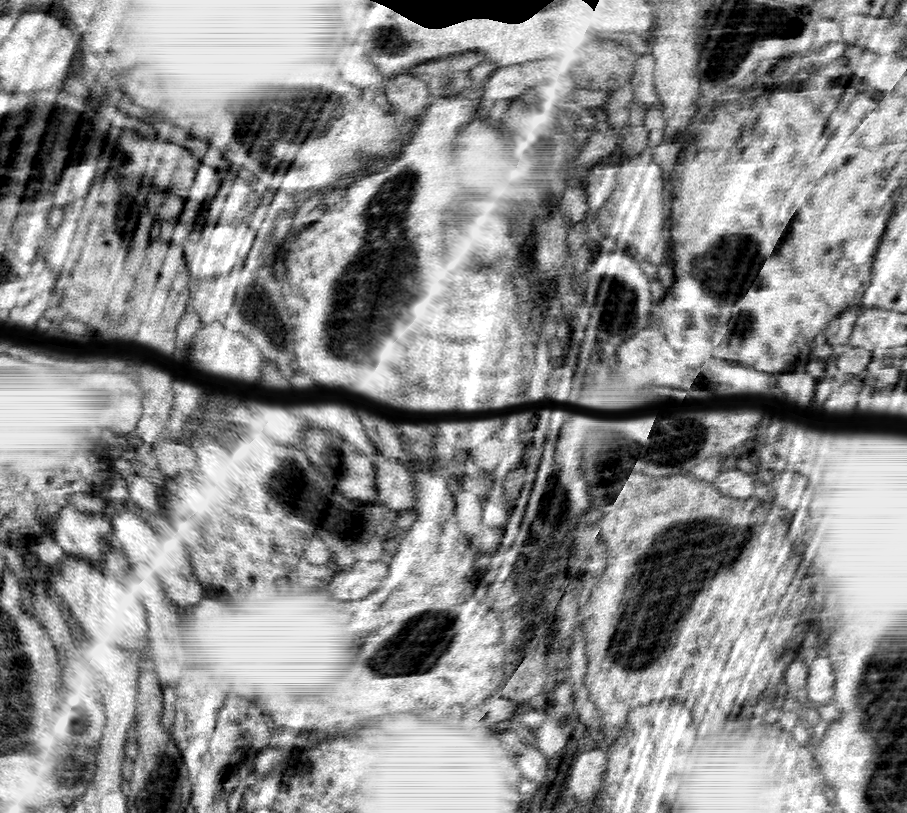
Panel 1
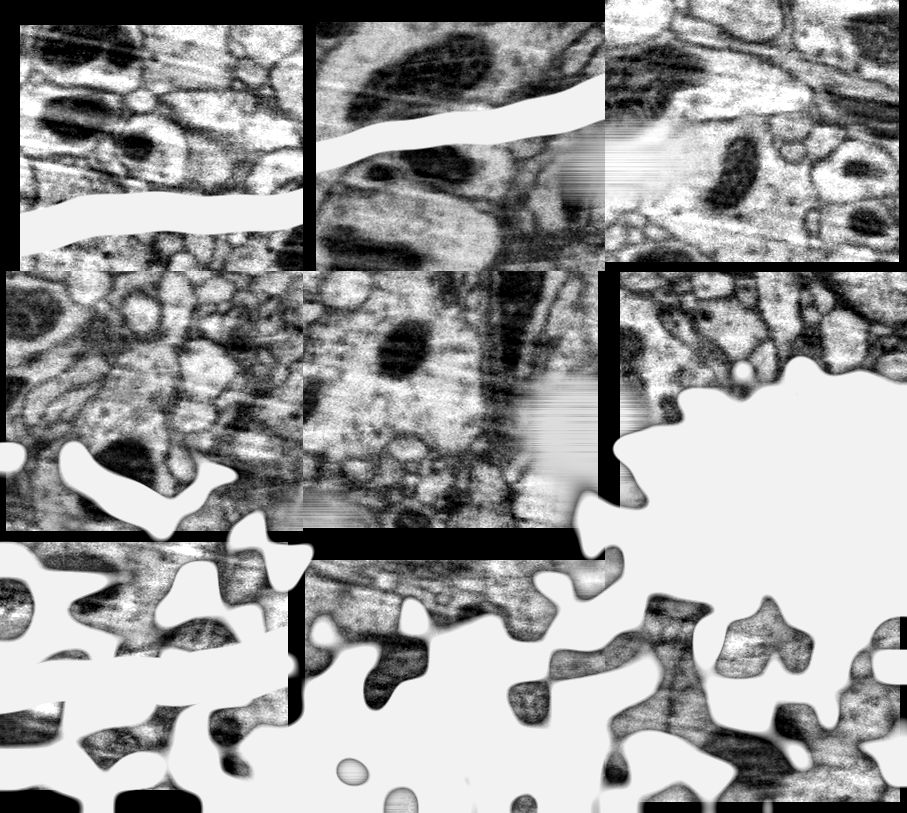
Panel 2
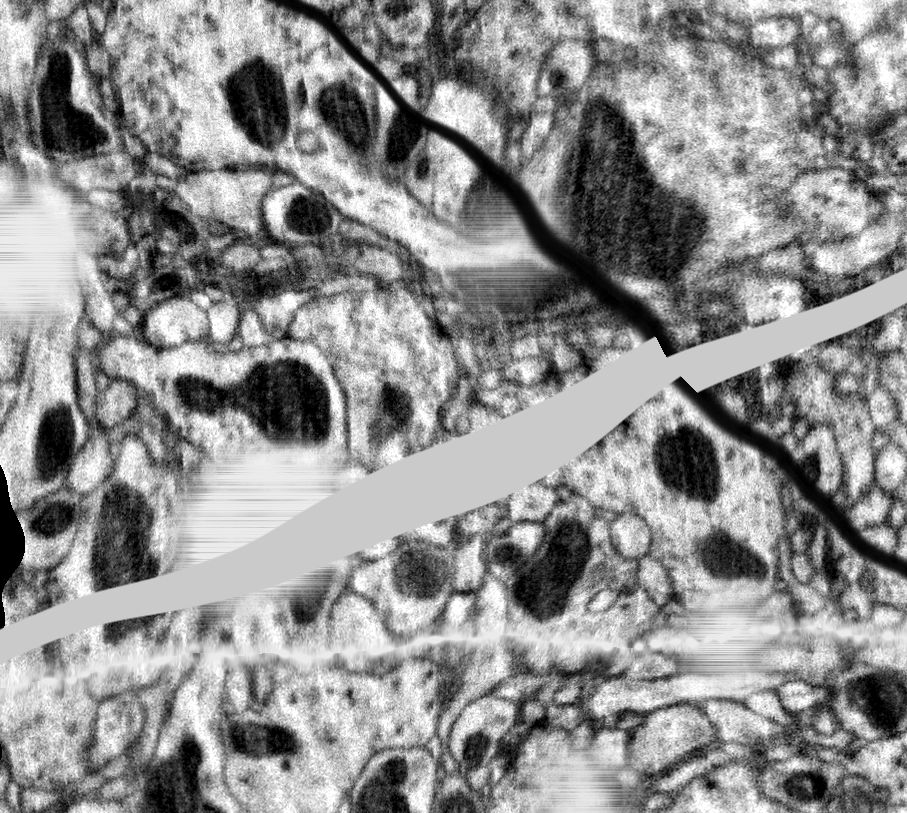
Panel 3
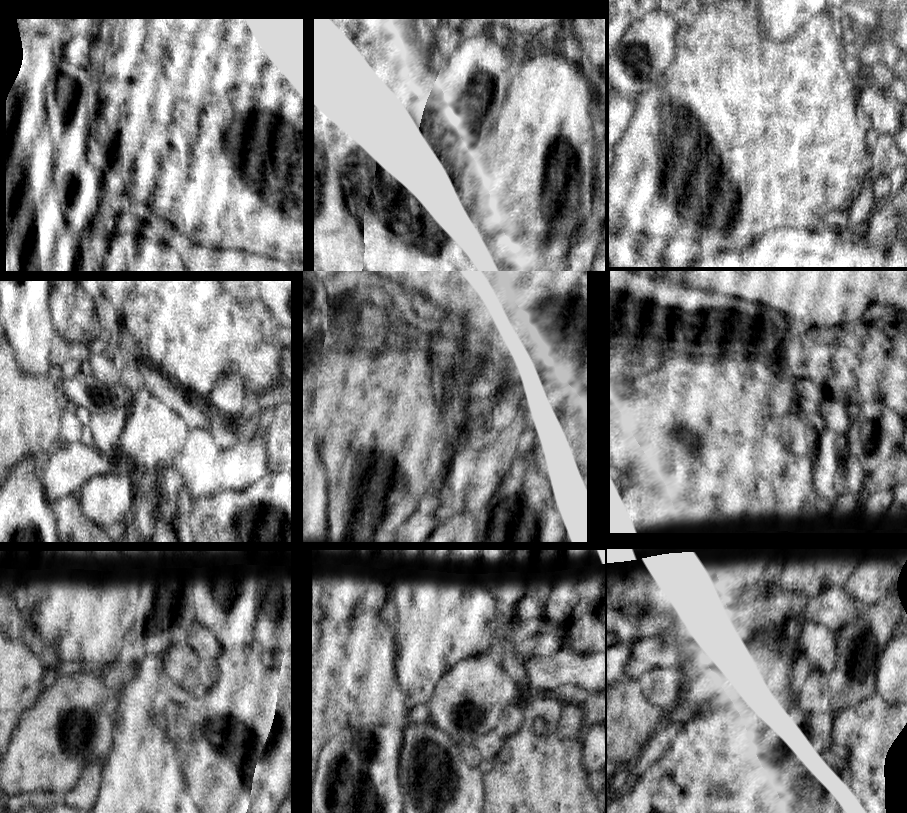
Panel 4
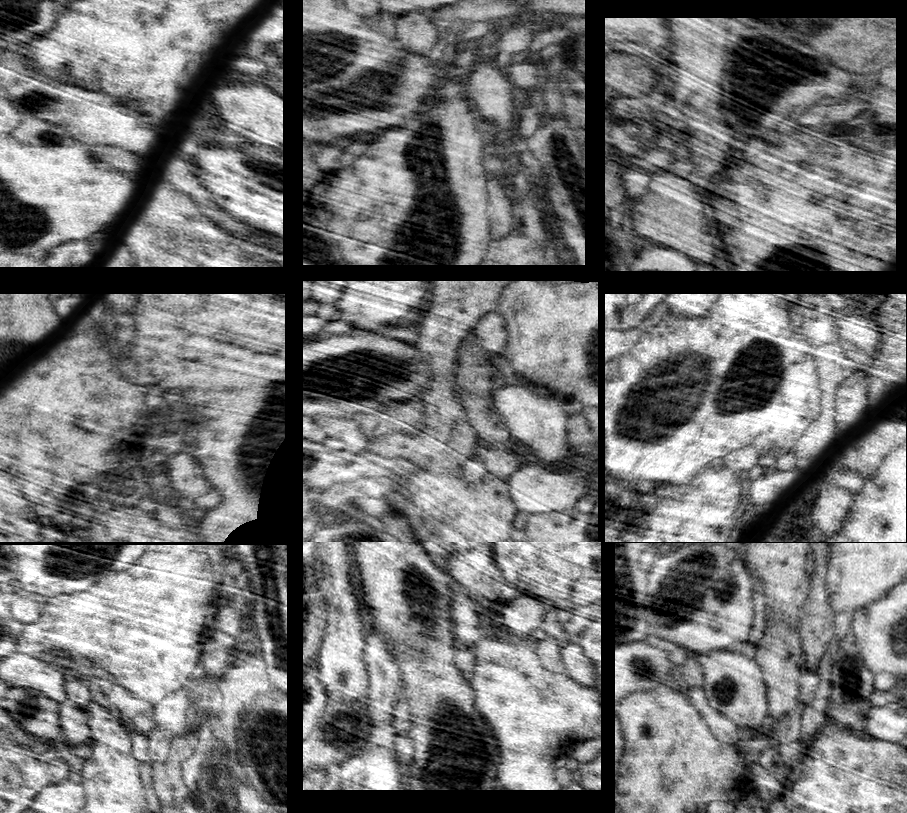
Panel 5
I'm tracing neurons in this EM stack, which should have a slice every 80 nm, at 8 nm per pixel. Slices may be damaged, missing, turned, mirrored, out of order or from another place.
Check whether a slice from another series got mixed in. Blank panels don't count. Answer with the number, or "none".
none

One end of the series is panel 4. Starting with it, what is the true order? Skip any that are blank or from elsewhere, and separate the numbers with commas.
4, 2, 3, 1, 5

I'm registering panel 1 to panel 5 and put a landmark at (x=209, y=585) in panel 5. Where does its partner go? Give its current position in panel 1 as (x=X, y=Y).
(x=524, y=345)

